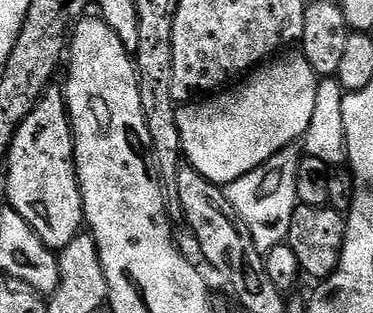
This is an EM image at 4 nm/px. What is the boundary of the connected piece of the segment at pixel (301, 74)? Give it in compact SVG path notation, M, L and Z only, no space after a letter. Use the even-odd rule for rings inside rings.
M302 53L287 55L251 72L239 85L205 98L205 103L183 104L177 110L180 150L187 166L211 183L227 185L303 138L317 109L320 77Z

